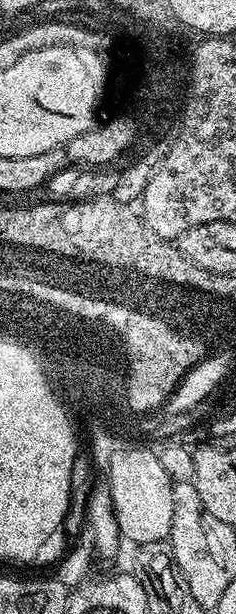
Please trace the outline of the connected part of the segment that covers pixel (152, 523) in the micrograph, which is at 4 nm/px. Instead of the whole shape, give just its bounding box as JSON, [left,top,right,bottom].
[109,450,173,542]

